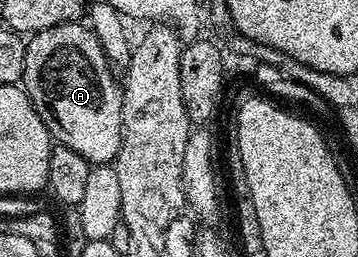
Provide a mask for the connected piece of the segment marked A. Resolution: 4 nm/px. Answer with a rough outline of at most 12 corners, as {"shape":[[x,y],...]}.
{"shape":[[67,22],[27,39],[22,89],[91,164],[122,144],[121,79]]}

